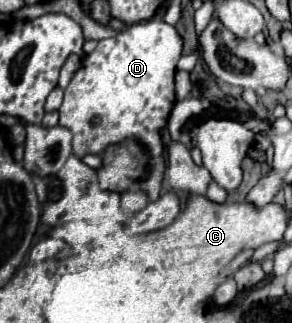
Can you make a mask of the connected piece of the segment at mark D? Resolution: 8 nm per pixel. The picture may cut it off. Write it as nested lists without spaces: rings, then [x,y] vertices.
[[[151,20],[149,24],[133,24],[115,38],[99,40],[97,48],[87,54],[81,68],[65,88],[65,98],[59,108],[59,124],[73,132],[73,154],[101,154],[105,146],[119,144],[129,136],[137,136],[151,154],[151,176],[141,182],[141,188],[155,202],[163,178],[163,144],[159,130],[167,124],[175,104],[173,76],[181,58],[183,40],[171,24]]]

